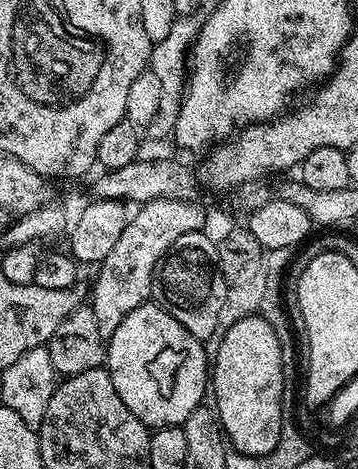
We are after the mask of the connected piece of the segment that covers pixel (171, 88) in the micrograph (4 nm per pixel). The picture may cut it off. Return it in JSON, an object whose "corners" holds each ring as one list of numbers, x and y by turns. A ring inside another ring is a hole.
{"corners":[[174,25,164,40,154,44,151,48,151,57,148,68,160,78,161,100,156,117,146,124,140,132,138,143,138,157,141,161,159,161,174,158,174,134,177,117,180,116,180,105,186,91,189,74,188,51,193,41,192,34,181,33,180,26]]}

